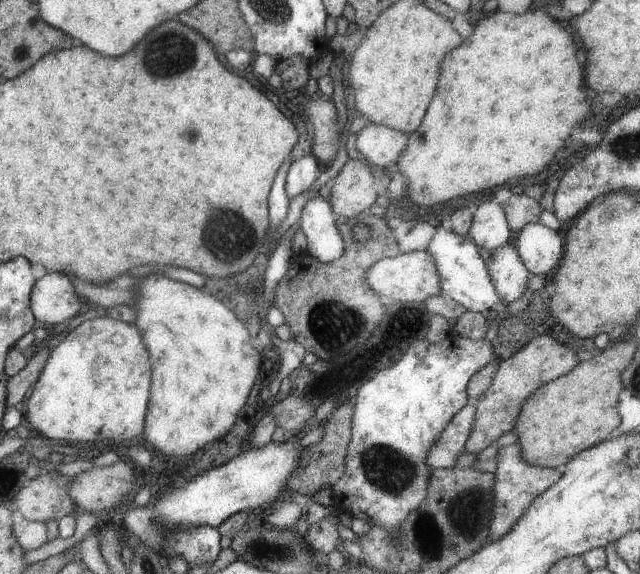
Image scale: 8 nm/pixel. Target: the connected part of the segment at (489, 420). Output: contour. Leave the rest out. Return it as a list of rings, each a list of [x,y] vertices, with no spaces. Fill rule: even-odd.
[[[535,336],[519,352],[500,361],[494,380],[483,395],[474,401],[477,418],[464,452],[478,454],[496,443],[504,433],[512,431],[528,398],[543,384],[568,374],[578,367],[580,362],[582,361],[576,357],[573,349],[554,340],[552,336]]]

